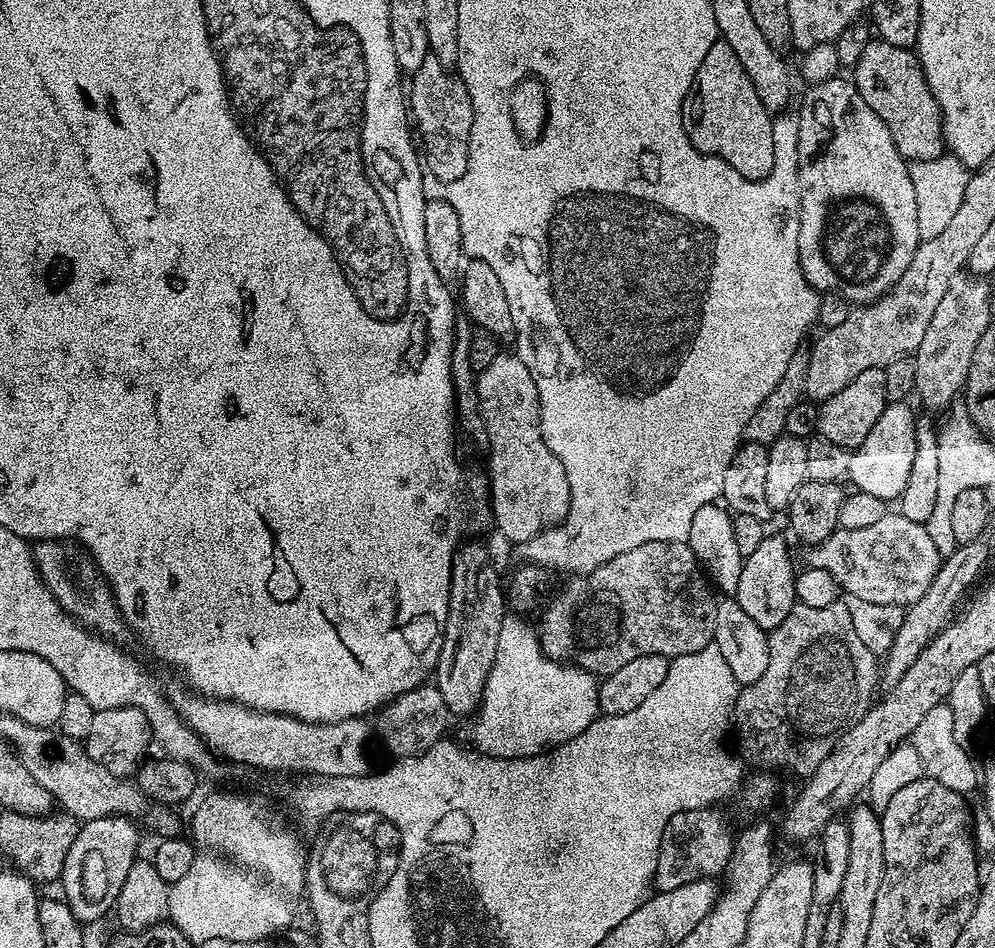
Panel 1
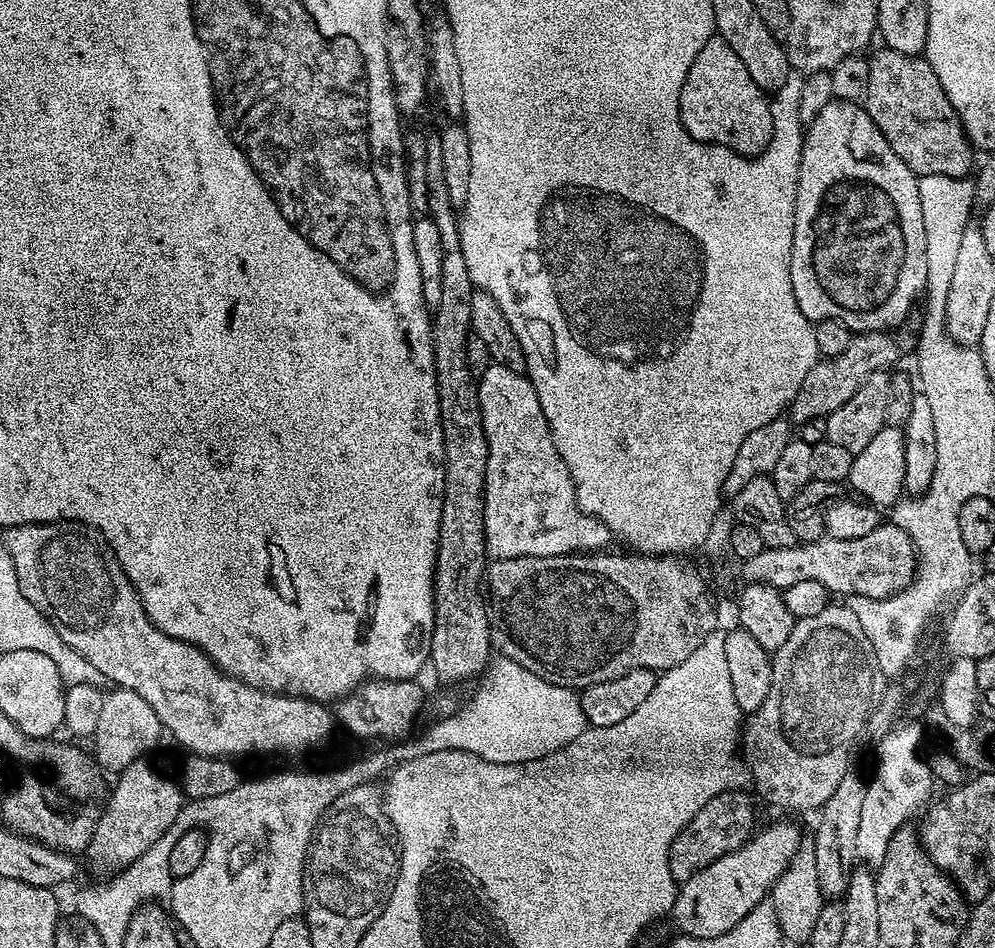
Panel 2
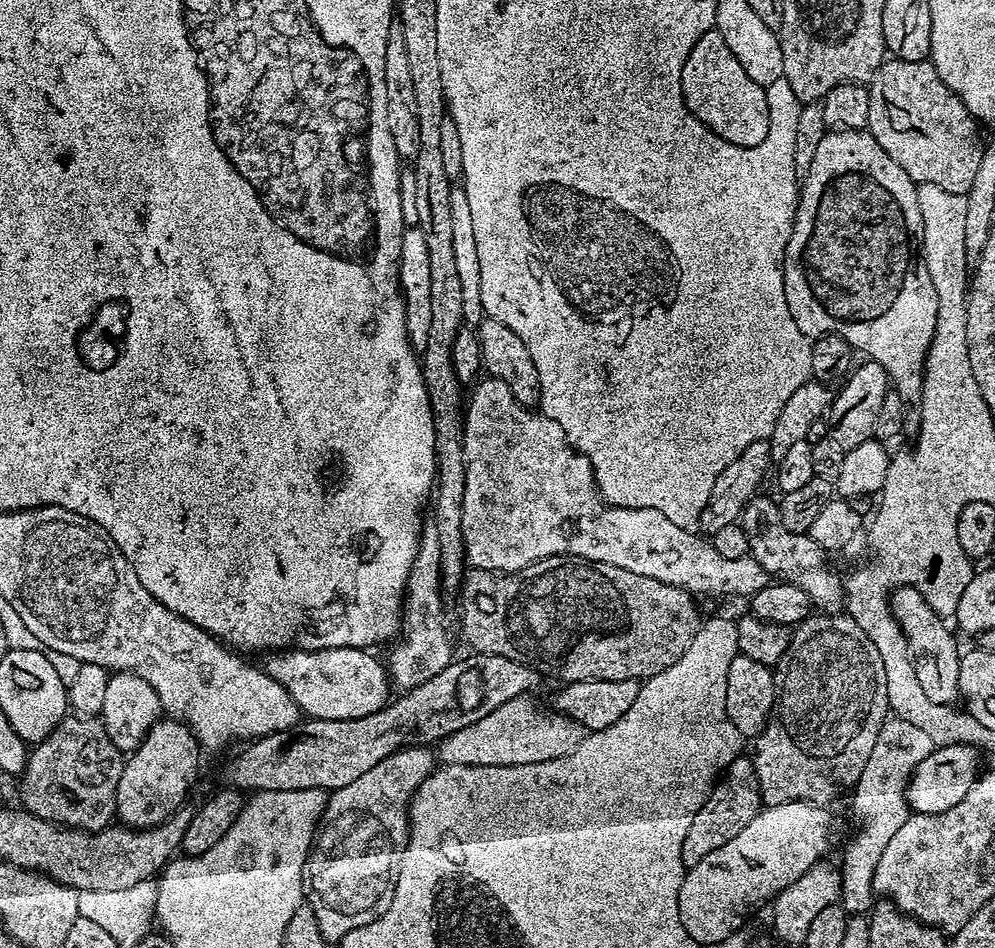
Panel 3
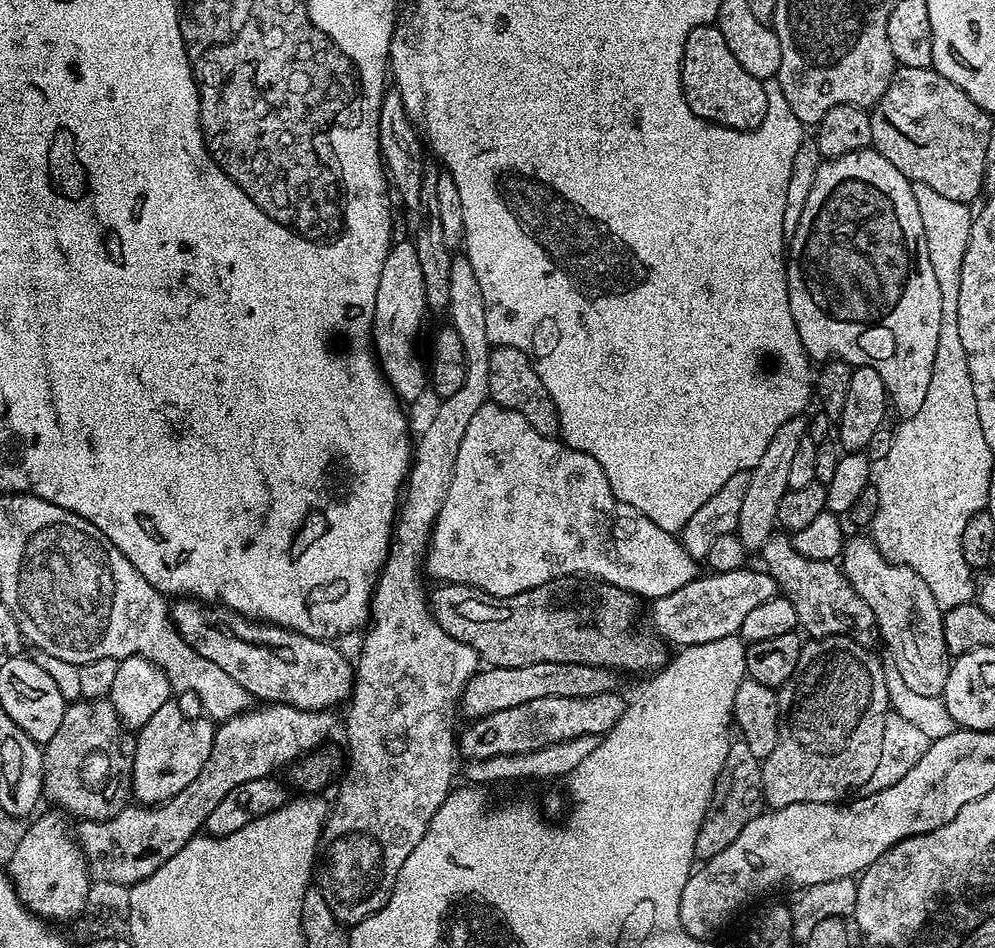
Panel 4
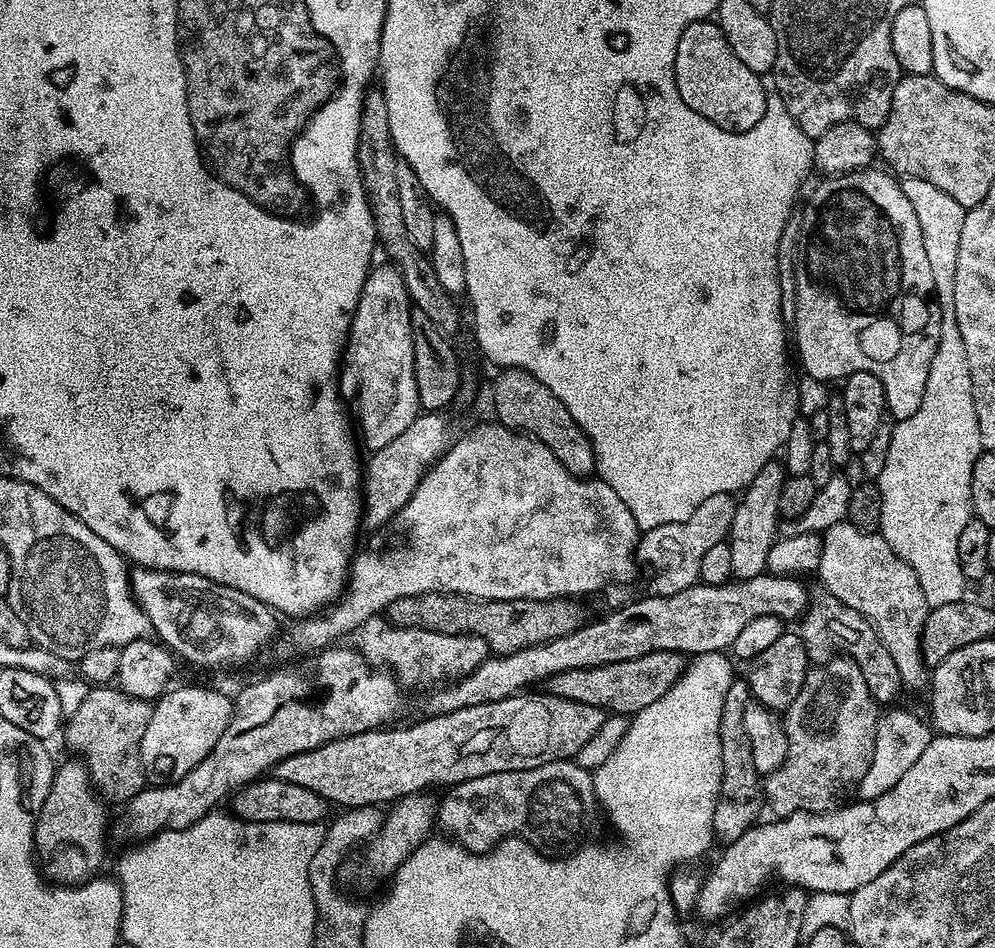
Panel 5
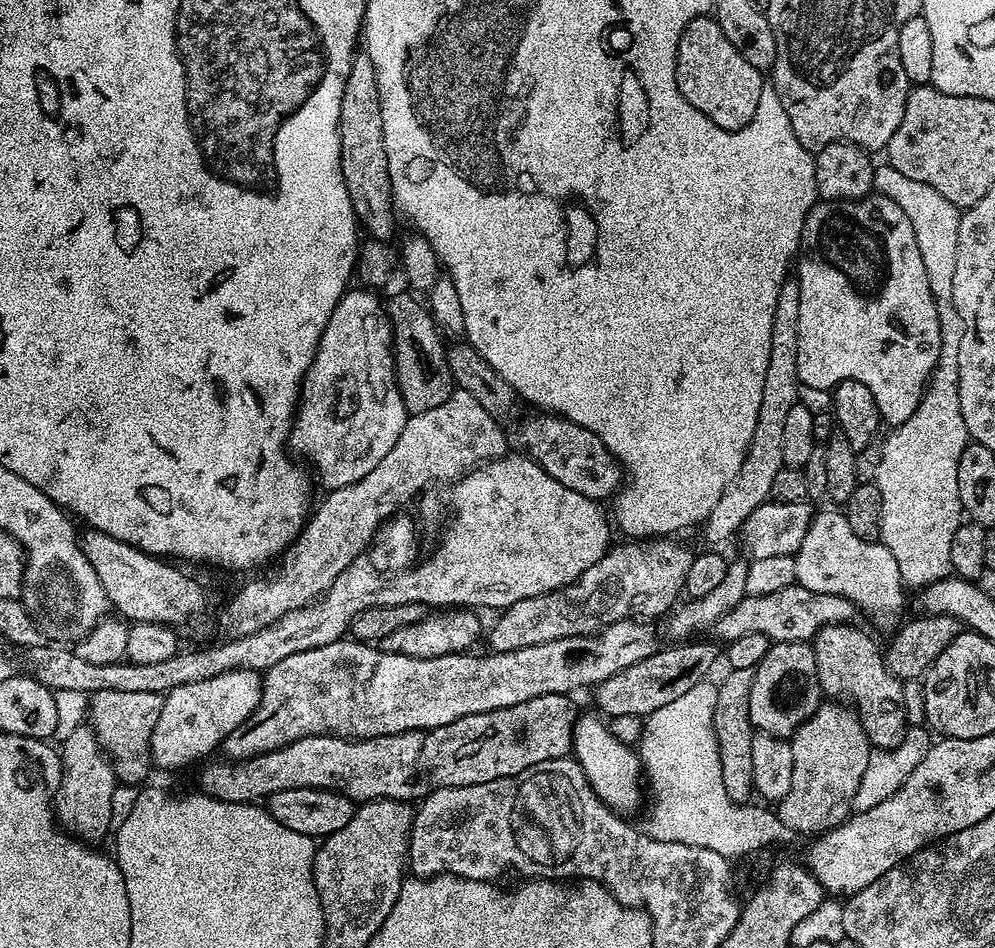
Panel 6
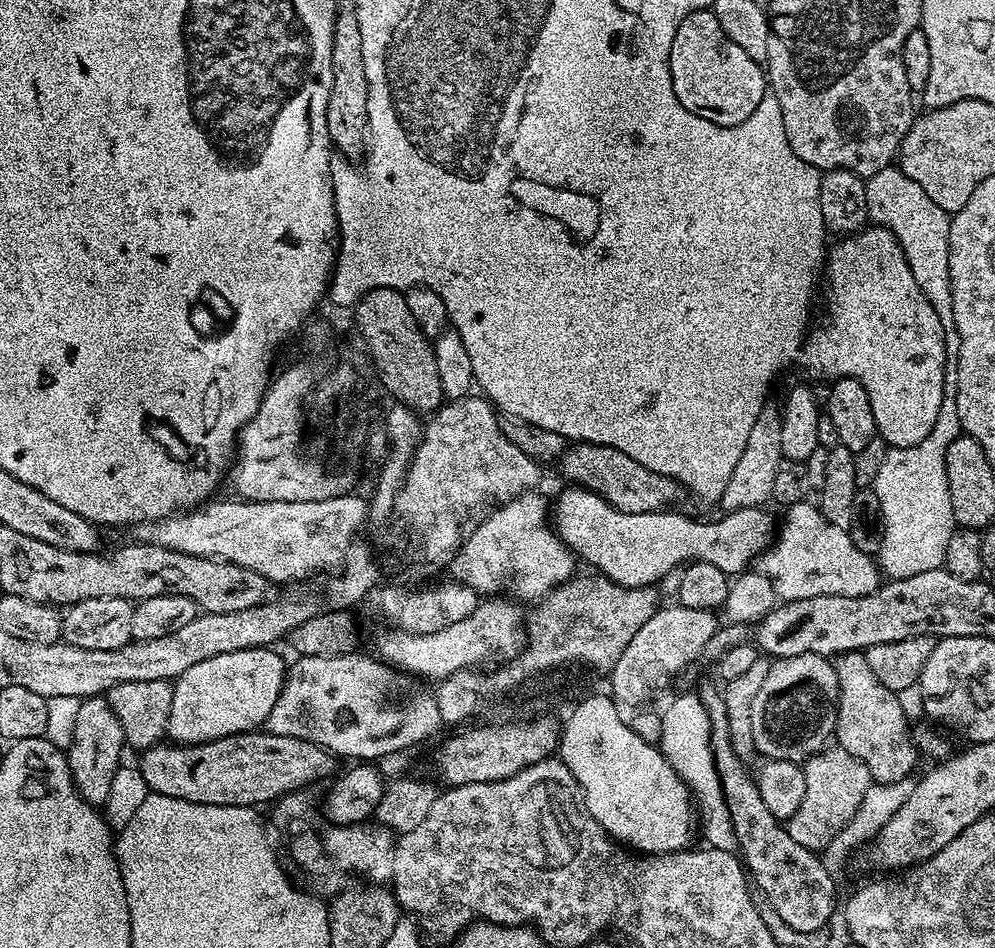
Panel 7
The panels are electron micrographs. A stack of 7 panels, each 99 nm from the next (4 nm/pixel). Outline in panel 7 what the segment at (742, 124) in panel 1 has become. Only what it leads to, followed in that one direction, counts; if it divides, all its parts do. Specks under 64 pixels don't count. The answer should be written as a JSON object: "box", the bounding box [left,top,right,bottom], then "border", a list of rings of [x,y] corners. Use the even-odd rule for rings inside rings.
{"box":[668,7,766,128],"border":[[[707,7],[688,12],[686,18],[680,20],[678,34],[672,36],[668,61],[672,93],[690,114],[698,114],[698,118],[706,118],[706,122],[733,128],[746,122],[746,118],[758,110],[758,102],[762,102],[766,72],[761,61],[750,58],[750,54],[726,38],[726,30],[722,30],[718,18]]]}

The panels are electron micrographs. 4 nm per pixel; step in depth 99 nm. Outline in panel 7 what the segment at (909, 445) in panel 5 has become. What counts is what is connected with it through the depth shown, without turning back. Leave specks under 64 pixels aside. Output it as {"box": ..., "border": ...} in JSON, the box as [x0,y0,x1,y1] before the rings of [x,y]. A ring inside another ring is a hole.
{"box":[866,166,961,580],"border":[[[889,166],[878,170],[878,174],[867,177],[866,206],[869,217],[877,225],[889,228],[896,235],[902,250],[906,254],[906,262],[910,266],[910,274],[914,274],[914,282],[926,294],[926,302],[934,306],[934,314],[942,322],[944,345],[946,346],[945,373],[956,371],[956,355],[960,345],[958,326],[954,326],[954,298],[950,282],[950,213],[942,210],[938,202],[926,195],[926,190],[914,182],[914,178],[906,178],[906,174],[898,166]],[[945,394],[938,422],[934,422],[930,434],[909,448],[888,448],[885,451],[874,489],[880,503],[879,519],[882,521],[883,537],[878,553],[878,567],[888,580],[910,578],[914,574],[926,574],[926,570],[944,567],[946,546],[958,527],[954,518],[954,506],[950,506],[950,486],[946,486],[946,450],[961,432],[955,395]]]}

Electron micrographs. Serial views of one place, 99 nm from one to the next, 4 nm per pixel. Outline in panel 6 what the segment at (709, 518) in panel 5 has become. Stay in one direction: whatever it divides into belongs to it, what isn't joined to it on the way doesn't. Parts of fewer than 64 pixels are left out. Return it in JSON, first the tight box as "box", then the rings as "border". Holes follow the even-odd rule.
{"box":[486,538,694,652],"border":[[[652,538],[644,543],[624,542],[628,544],[622,545],[621,548],[609,547],[608,553],[598,562],[594,562],[594,566],[590,566],[590,570],[586,570],[586,574],[582,574],[574,582],[553,592],[538,594],[534,598],[522,598],[522,602],[514,602],[497,615],[500,617],[493,622],[489,632],[487,629],[486,640],[488,636],[489,649],[492,652],[509,652],[518,650],[522,646],[554,642],[558,638],[591,636],[593,632],[601,632],[603,628],[619,620],[652,618],[648,616],[660,615],[663,617],[671,613],[674,605],[681,599],[679,596],[684,592],[686,574],[690,574],[694,555],[693,549],[688,549],[684,544],[675,544],[674,541],[672,538]]]}

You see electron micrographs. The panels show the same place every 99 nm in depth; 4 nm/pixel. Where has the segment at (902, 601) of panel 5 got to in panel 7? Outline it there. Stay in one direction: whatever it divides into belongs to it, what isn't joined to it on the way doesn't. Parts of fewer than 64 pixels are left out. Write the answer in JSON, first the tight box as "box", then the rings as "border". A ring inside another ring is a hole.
{"box":[758,500,882,601],"border":[[[807,500],[787,505],[784,524],[779,525],[778,535],[768,551],[758,560],[759,571],[771,580],[777,597],[781,601],[801,600],[815,596],[865,596],[876,591],[882,584],[882,573],[877,561],[871,555],[863,553],[854,546],[847,528],[839,528],[820,513],[819,507],[809,504]]]}

